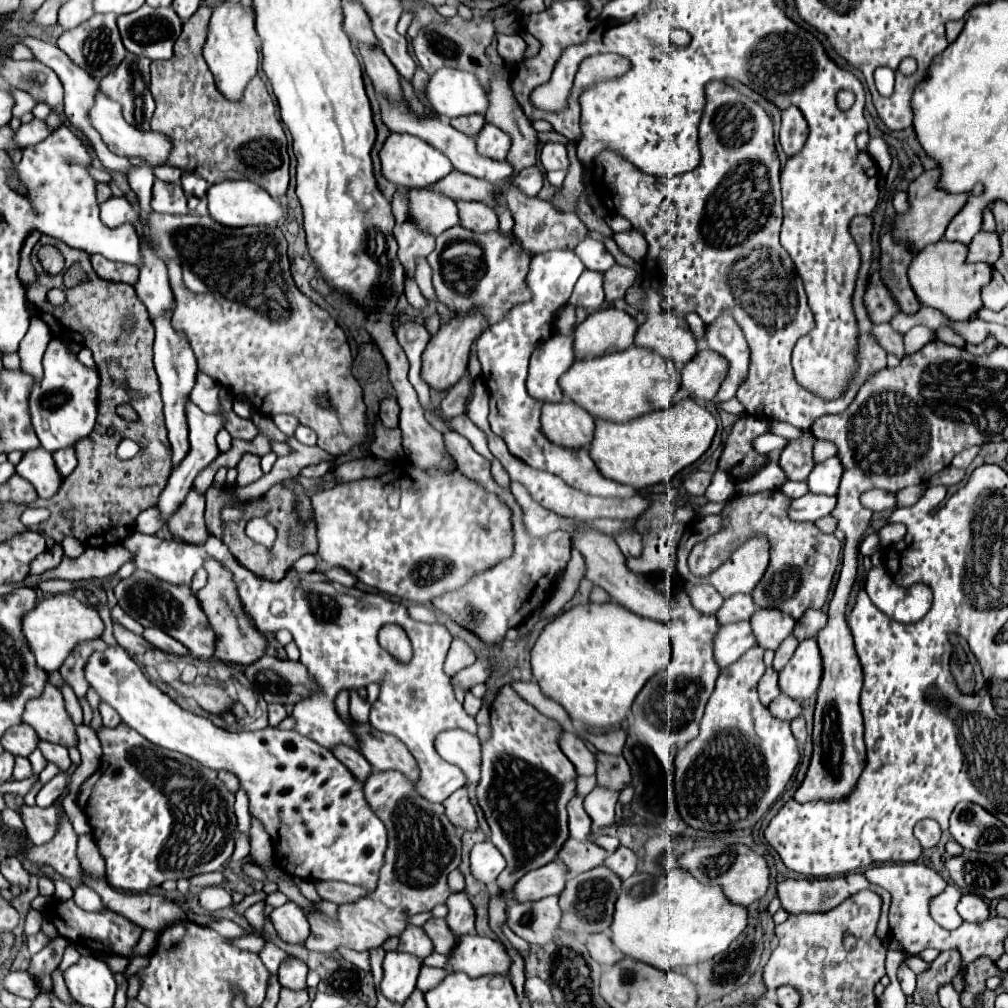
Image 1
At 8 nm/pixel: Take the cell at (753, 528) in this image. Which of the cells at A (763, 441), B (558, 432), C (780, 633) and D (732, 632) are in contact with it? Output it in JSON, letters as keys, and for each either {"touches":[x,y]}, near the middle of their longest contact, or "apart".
{"A":"apart","B":"apart","C":{"touches":[779,611]},"D":"apart"}

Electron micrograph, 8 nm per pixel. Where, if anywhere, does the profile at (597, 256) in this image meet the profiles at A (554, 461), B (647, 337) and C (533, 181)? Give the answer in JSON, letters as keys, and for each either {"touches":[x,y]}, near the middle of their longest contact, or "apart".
{"A":{"touches":[579,259]},"B":"apart","C":"apart"}

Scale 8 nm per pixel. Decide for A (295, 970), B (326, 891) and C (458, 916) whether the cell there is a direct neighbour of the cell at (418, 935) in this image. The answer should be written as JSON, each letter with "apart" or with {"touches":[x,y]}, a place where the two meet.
{"A":"apart","B":"apart","C":"apart"}

